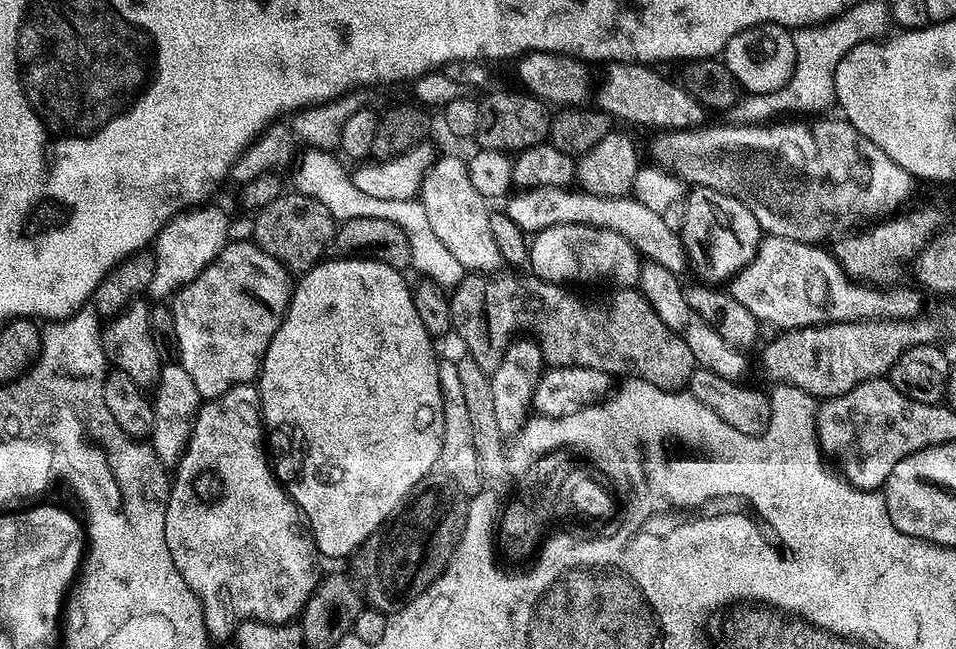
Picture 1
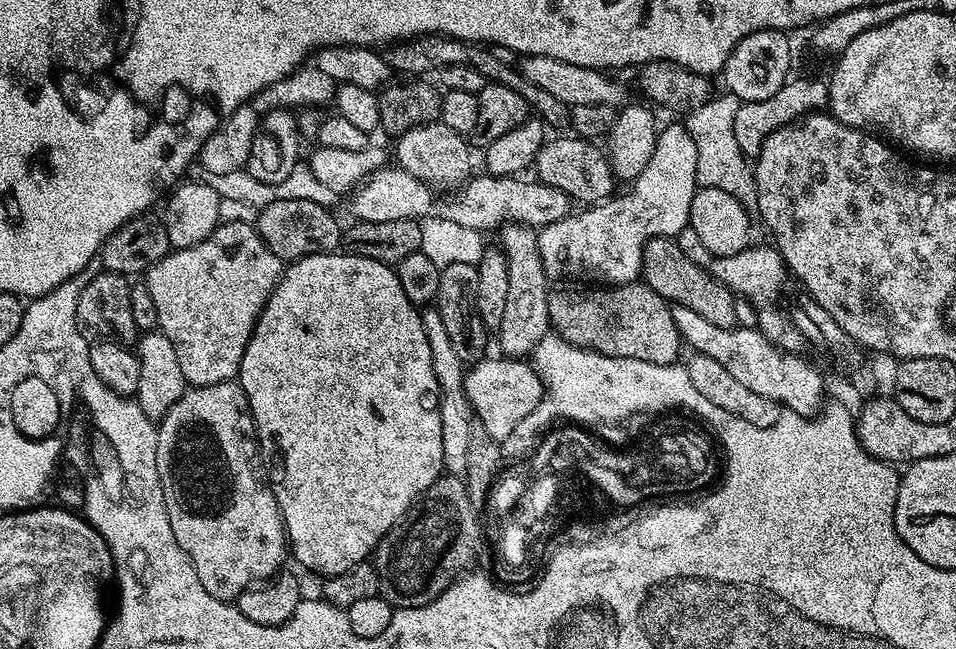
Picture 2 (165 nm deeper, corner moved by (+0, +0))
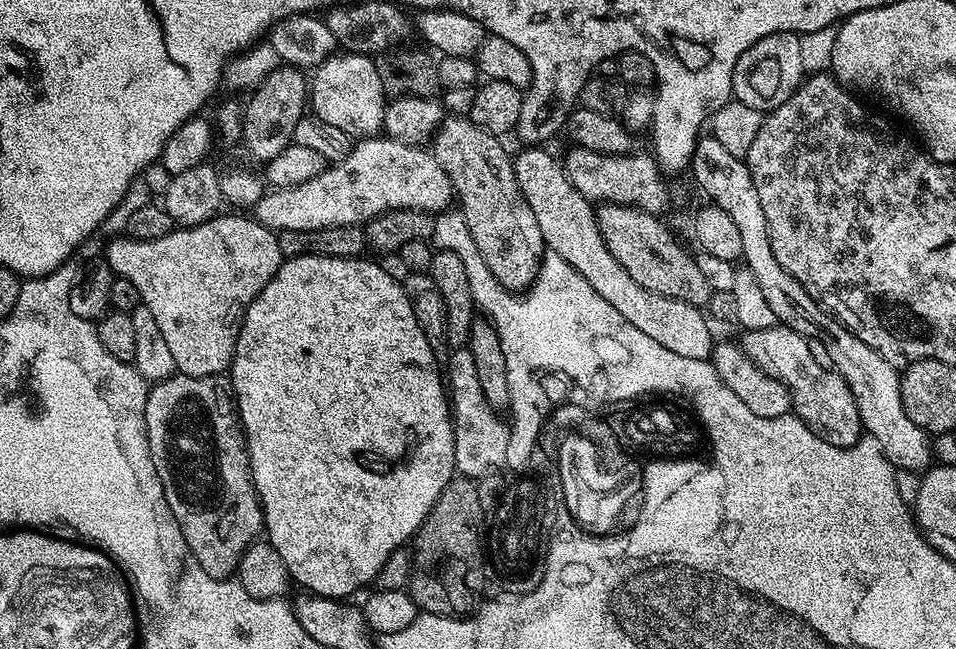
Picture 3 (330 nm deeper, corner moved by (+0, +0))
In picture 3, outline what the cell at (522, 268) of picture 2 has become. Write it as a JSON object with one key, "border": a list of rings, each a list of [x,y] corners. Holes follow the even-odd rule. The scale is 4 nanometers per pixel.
{"border":[[[449,115],[436,129],[430,141],[430,151],[438,166],[446,170],[455,199],[458,201],[459,211],[464,213],[466,226],[470,226],[470,235],[474,238],[482,258],[490,266],[494,278],[498,278],[498,282],[510,292],[520,294],[535,282],[546,249],[542,229],[534,219],[534,210],[530,210],[526,198],[522,198],[516,166],[510,152],[508,156],[507,150],[504,149],[504,142],[492,132],[482,130],[482,126],[478,126],[467,115]]]}

